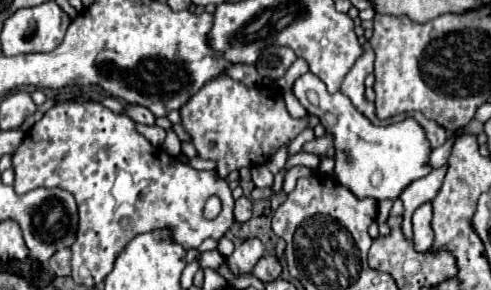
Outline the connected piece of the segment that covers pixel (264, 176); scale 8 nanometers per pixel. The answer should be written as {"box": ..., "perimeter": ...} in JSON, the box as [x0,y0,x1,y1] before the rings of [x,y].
{"box":[252,165,272,187],"perimeter":[[[254,165],[252,167],[252,181],[256,187],[270,187],[272,185],[272,173],[266,165]]]}

